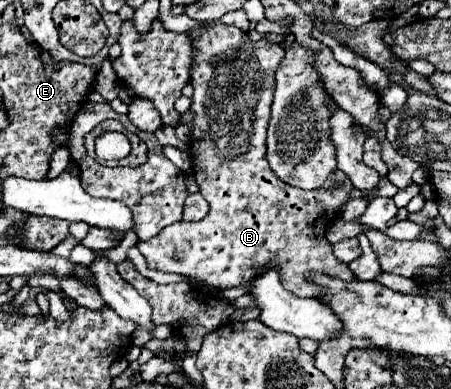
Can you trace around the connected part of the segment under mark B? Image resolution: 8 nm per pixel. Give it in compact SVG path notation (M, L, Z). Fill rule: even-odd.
M215 20L215 22L205 22L203 28L197 28L197 30L189 30L187 32L191 36L191 42L195 44L193 46L193 66L191 66L191 84L195 88L195 94L193 94L193 104L191 108L181 114L179 122L189 126L191 130L191 156L193 156L193 164L195 164L195 180L197 184L201 186L201 196L209 202L209 214L201 220L201 222L175 222L167 228L163 228L163 232L159 232L159 236L147 240L147 242L139 242L137 248L141 250L141 254L147 258L147 264L149 268L153 270L161 270L161 272L175 272L175 274L183 274L183 276L189 276L189 278L197 278L201 282L207 282L211 284L213 288L217 290L225 290L225 288L233 288L233 286L241 286L243 282L251 280L251 276L261 276L263 272L267 270L277 270L279 276L281 276L281 282L285 284L285 288L301 298L317 298L319 296L319 288L315 288L315 284L307 282L305 274L307 272L325 272L329 276L335 276L335 278L341 278L341 280L351 280L353 274L349 270L347 264L339 264L339 260L335 258L333 254L333 248L331 248L331 242L325 238L325 228L337 218L341 206L349 200L349 192L353 190L353 184L351 180L347 180L347 176L343 176L341 170L333 172L331 174L331 184L323 184L321 188L317 190L299 190L295 186L287 186L283 184L269 168L267 164L267 158L265 158L265 136L267 136L267 120L271 116L271 100L273 100L273 90L275 90L275 68L279 66L279 62L283 60L283 46L279 46L277 42L271 42L267 38L259 38L259 40L251 40L247 32L235 28L235 26L227 26L223 24L221 20ZM257 98L257 104L251 112L251 100Z

